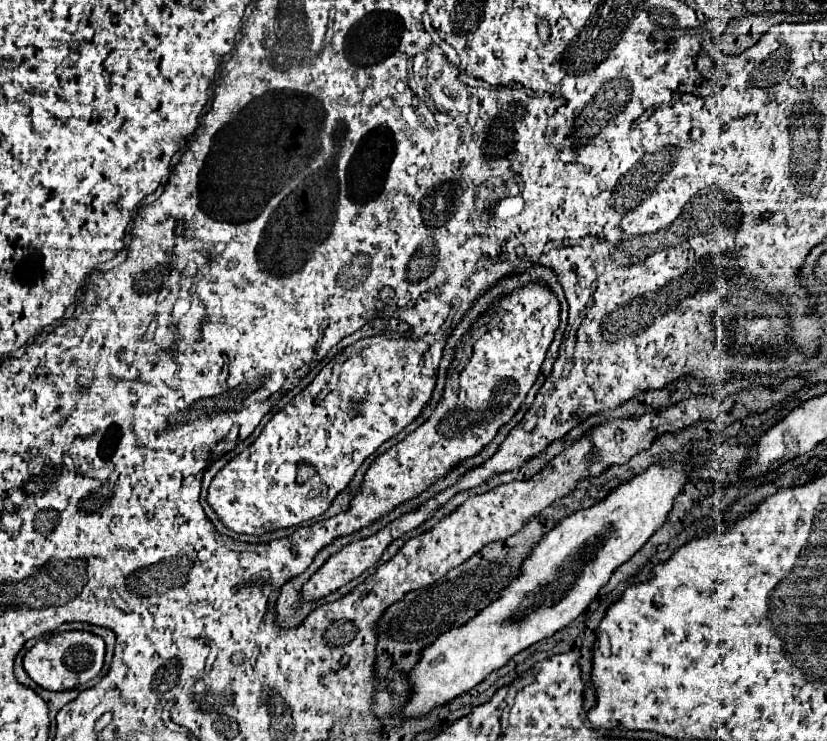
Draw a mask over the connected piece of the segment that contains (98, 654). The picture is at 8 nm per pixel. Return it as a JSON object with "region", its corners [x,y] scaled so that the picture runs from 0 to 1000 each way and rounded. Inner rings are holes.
{"region":[[[79,852],[69,854],[62,862],[45,865],[42,873],[30,884],[28,900],[33,911],[52,930],[79,933],[115,916],[125,903],[125,892],[127,892],[127,868],[122,860],[105,852]]]}

